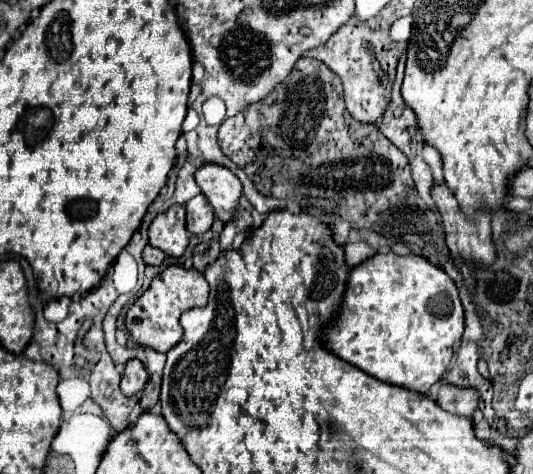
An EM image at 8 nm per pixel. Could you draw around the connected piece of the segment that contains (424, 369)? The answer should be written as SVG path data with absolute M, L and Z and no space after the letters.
M388 251L372 255L350 271L344 305L336 321L324 329L324 345L344 361L360 367L380 381L408 387L426 395L428 389L446 373L454 355L454 345L460 343L462 333L464 307L454 279L422 255L396 255L394 251Z

